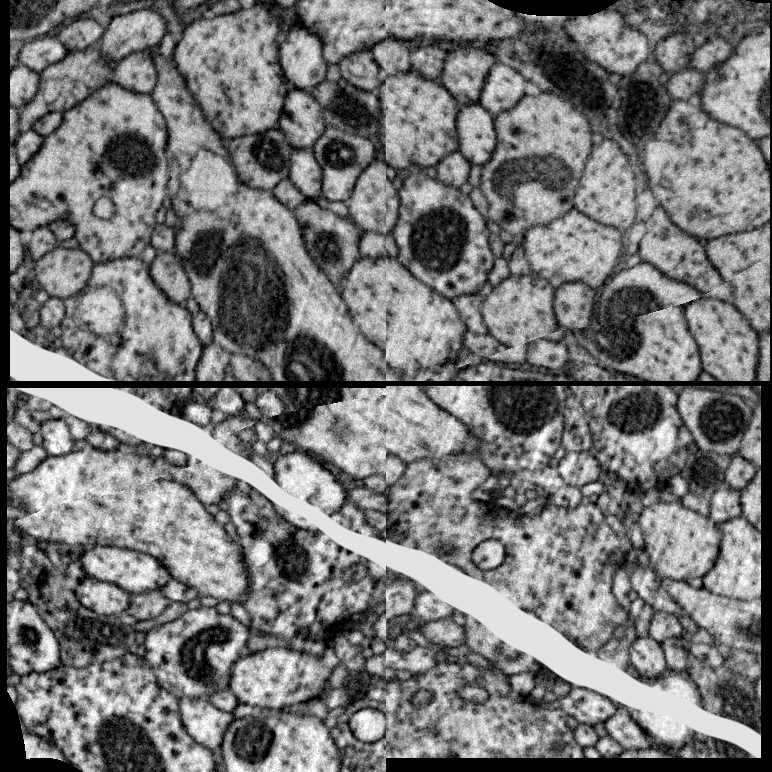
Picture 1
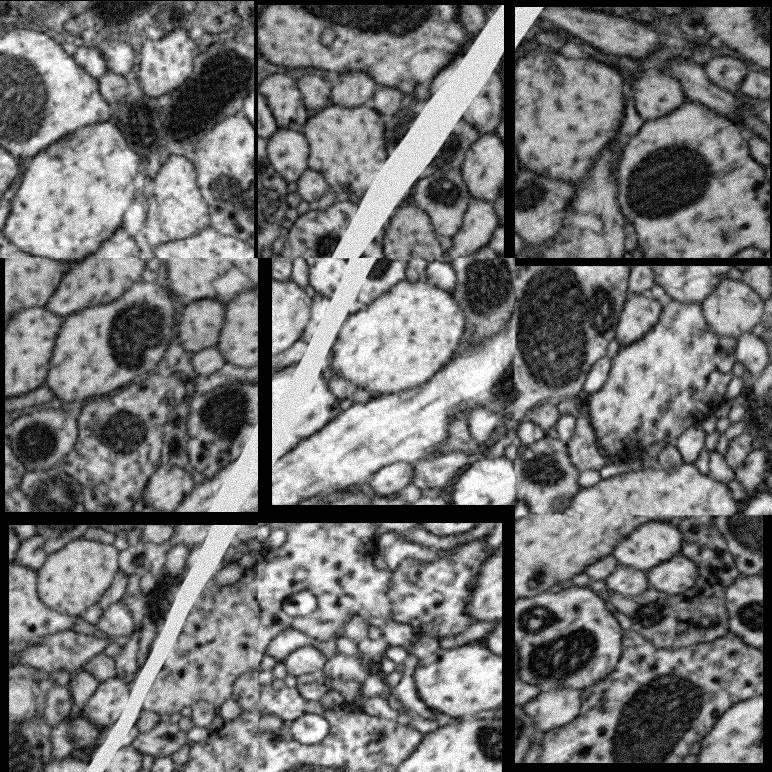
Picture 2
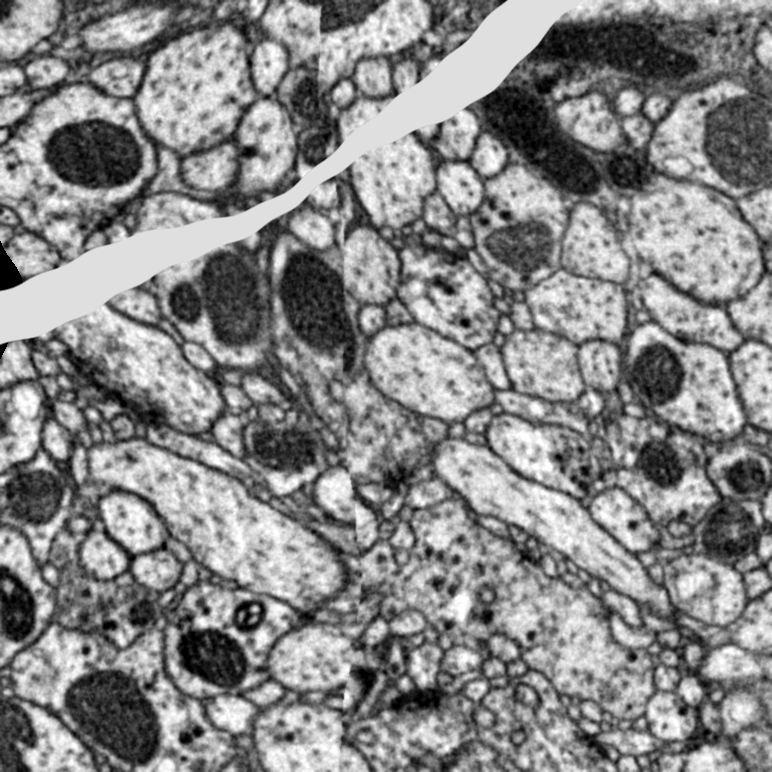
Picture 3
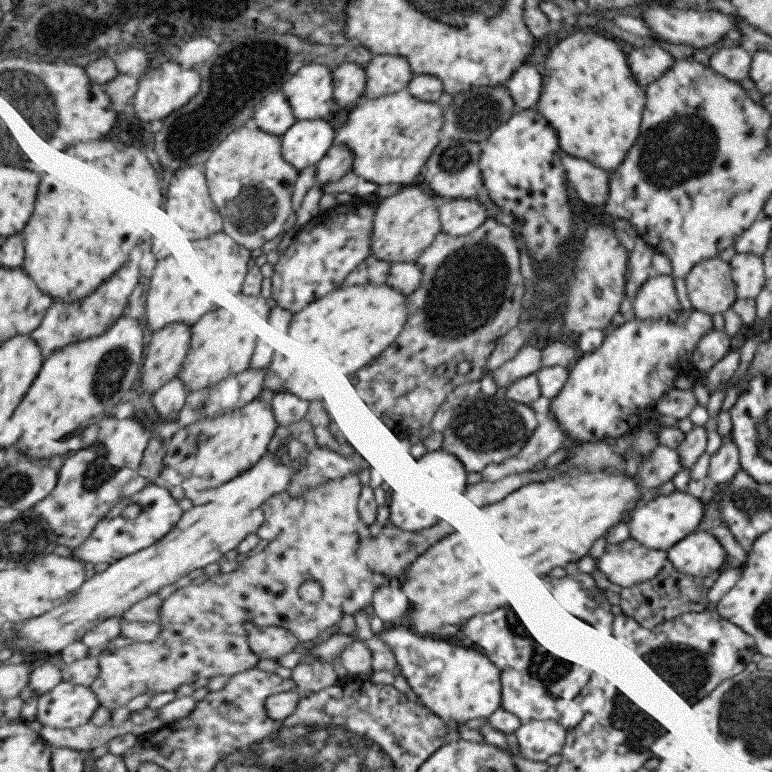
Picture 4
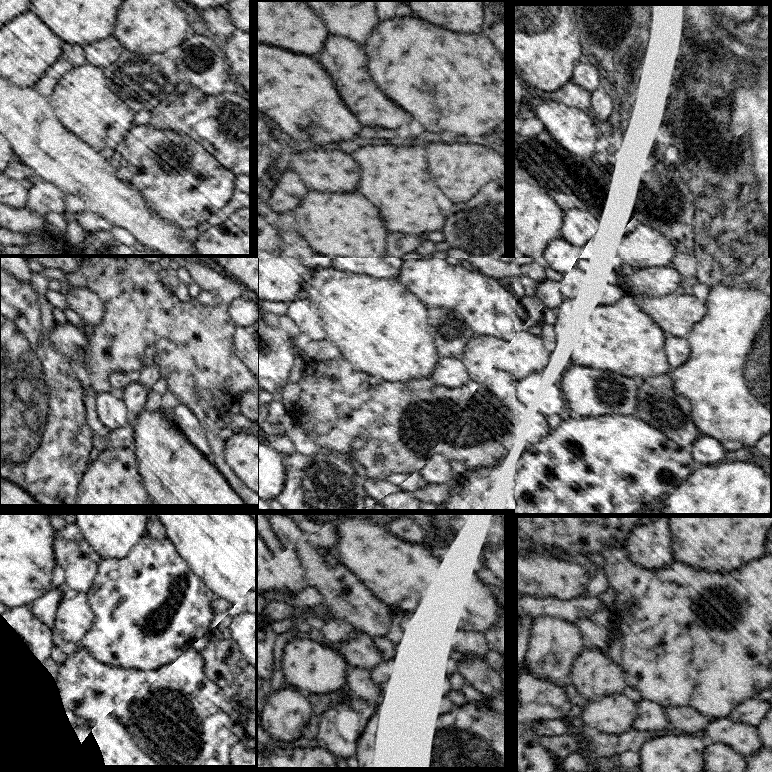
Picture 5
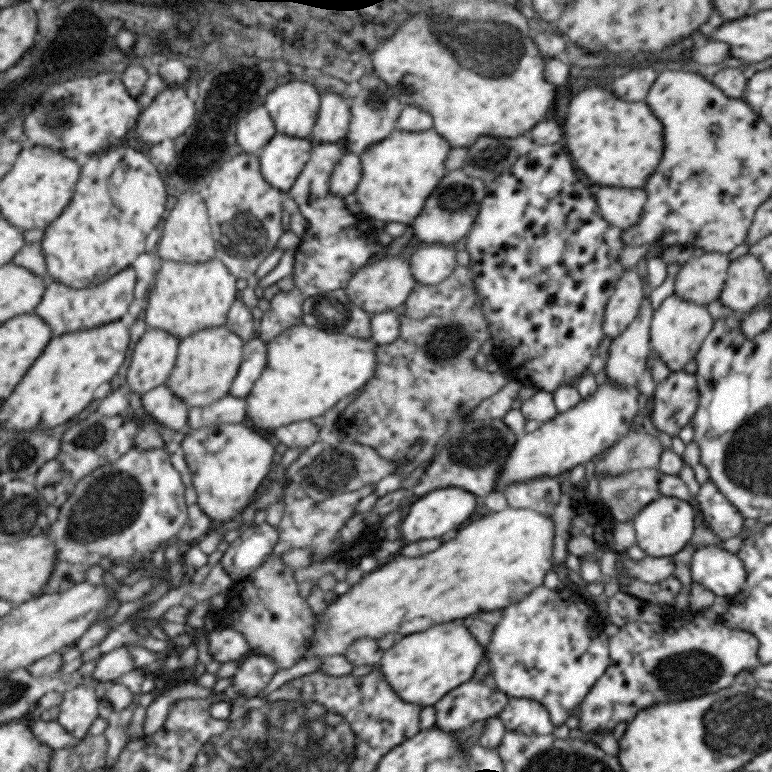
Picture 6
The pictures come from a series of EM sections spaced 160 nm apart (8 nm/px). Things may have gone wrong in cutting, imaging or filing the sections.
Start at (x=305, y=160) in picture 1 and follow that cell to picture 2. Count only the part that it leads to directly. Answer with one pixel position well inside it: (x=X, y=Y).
(x=481, y=222)

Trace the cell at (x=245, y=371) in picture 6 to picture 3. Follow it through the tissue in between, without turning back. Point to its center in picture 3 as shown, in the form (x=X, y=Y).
(x=488, y=355)

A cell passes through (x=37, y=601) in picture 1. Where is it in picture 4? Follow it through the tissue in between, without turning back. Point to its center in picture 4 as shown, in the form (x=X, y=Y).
(x=672, y=593)

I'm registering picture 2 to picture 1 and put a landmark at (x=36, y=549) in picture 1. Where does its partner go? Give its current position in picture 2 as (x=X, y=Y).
(x=713, y=533)

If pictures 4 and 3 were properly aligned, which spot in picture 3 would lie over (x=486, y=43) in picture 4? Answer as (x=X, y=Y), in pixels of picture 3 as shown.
(x=292, y=31)

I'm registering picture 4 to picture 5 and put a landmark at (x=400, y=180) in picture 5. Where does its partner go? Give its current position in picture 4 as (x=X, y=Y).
(x=184, y=290)

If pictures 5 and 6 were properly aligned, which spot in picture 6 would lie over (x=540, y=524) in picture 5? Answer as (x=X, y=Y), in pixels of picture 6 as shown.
(x=564, y=296)

